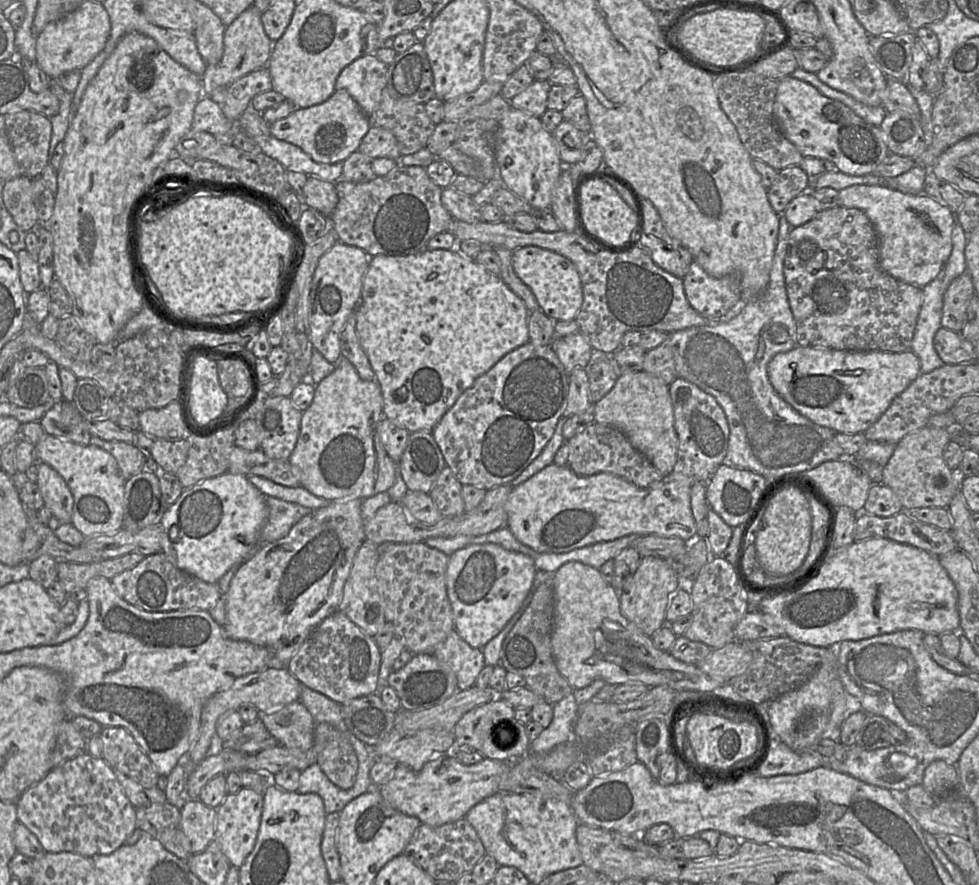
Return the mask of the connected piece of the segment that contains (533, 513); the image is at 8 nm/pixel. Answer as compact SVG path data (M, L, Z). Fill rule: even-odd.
M551 464L513 488L506 504L507 528L519 542L536 552L544 553L569 552L632 534L675 537L686 541L698 537L691 509L691 490L695 482L700 481L682 474L670 474L657 484L639 488L610 473L580 476L566 466Z

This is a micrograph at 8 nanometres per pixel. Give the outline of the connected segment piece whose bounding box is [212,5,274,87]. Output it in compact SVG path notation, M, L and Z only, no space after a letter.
M252 5L227 26L224 34L224 52L216 65L212 87L228 86L257 69L267 67L274 41L265 33L262 14L263 12Z

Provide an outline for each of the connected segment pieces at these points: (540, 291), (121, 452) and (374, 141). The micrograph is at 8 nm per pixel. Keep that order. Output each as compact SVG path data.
M525 246L512 251L514 272L533 292L543 313L554 321L575 320L583 303L580 275L566 257L538 246Z
M97 436L91 437L90 444L109 452L116 459L125 480L144 470L145 457L133 444L103 440Z
M374 124L364 136L358 149L362 153L363 158L367 157L370 162L376 158L390 158L393 160L398 160L401 157L398 143L393 133L389 129Z

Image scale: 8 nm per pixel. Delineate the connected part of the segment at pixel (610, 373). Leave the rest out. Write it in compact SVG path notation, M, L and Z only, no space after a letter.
M593 349L591 358L585 368L577 368L583 370L589 378L590 399L595 403L602 399L615 385L617 378L621 375L615 365L613 354L606 354L601 350Z

